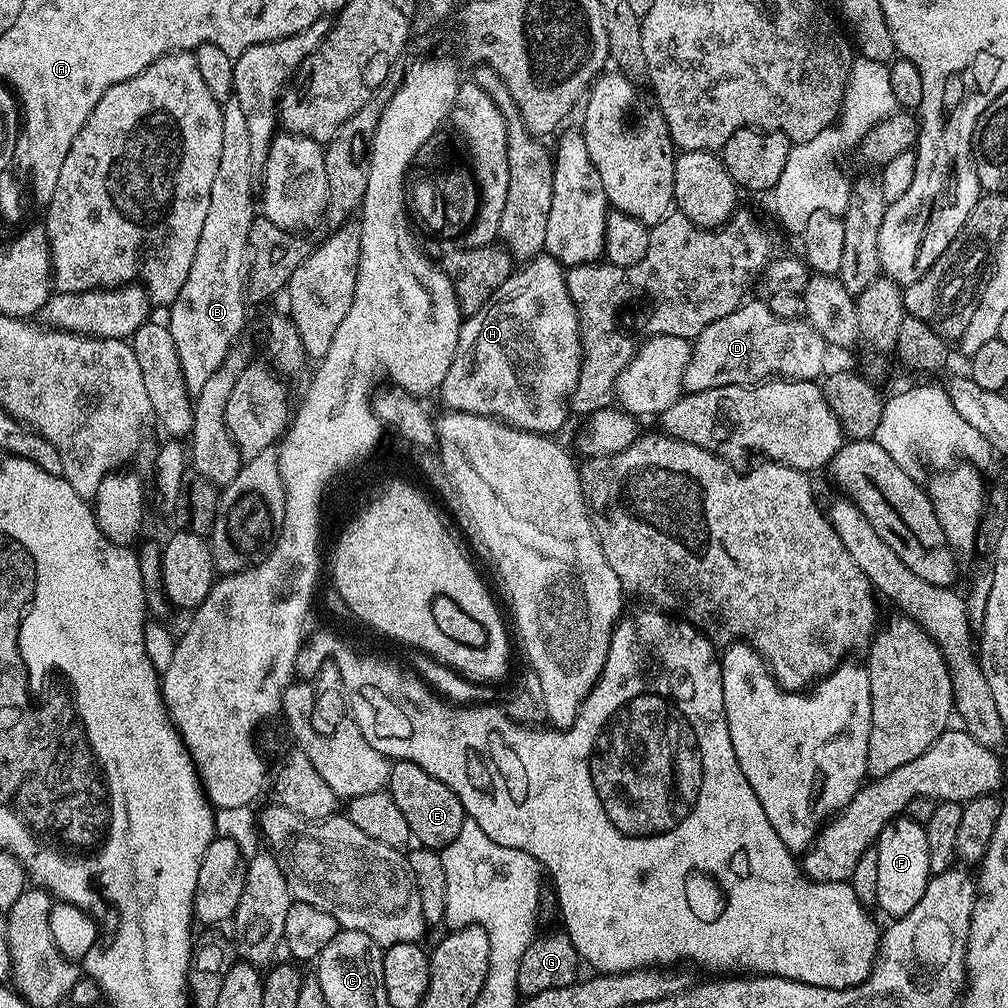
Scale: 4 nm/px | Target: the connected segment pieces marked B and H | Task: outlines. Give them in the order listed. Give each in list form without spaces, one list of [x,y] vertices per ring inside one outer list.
[[[235,98],[222,104],[222,158],[218,158],[218,174],[214,174],[214,186],[210,186],[210,210],[206,210],[206,222],[202,225],[202,238],[198,238],[198,250],[194,250],[194,262],[178,298],[170,306],[172,312],[166,317],[174,346],[178,350],[184,381],[188,391],[197,394],[210,382],[210,378],[220,369],[229,352],[237,347],[240,335],[244,332],[244,304],[248,287],[248,265],[250,253],[250,228],[258,215],[258,204],[252,201],[252,147],[250,146],[250,126],[246,126],[246,114]]]
[[[541,254],[527,261],[523,266],[517,267],[498,290],[494,290],[491,300],[483,304],[474,315],[467,317],[460,325],[458,334],[458,350],[454,354],[454,362],[450,362],[450,370],[446,370],[446,378],[442,378],[438,389],[438,396],[444,399],[443,407],[453,412],[469,412],[494,416],[512,424],[515,428],[522,428],[525,432],[538,432],[541,434],[556,434],[556,431],[567,422],[570,417],[570,401],[576,391],[576,383],[580,377],[580,364],[584,361],[584,343],[580,341],[580,316],[576,312],[574,302],[570,298],[570,290],[566,286],[564,273],[565,265],[558,263],[552,256]]]

